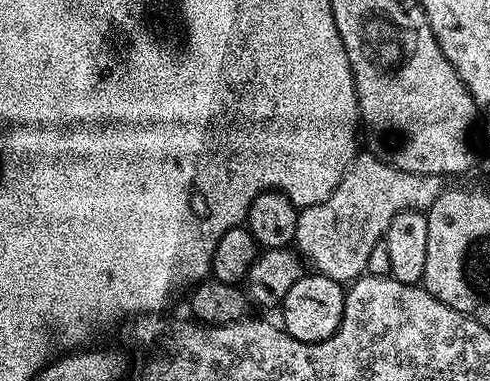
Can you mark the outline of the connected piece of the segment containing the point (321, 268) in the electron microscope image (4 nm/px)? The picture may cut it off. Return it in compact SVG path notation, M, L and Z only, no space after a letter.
M372 154L358 155L343 174L339 186L323 202L310 208L302 208L297 214L297 229L293 244L302 261L309 264L314 273L326 276L338 282L352 282L365 272L367 257L376 244L382 243L387 226L391 226L391 218L397 212L410 210L427 210L439 198L443 191L443 180L439 176L420 176L399 170L386 160Z

